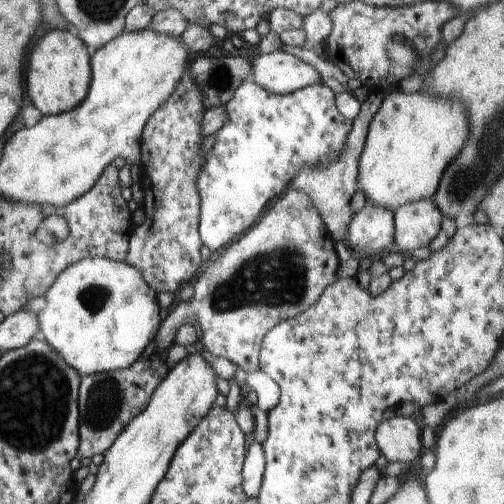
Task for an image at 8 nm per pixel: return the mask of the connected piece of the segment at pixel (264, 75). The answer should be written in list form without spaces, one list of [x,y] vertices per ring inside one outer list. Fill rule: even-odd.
[[[280,50],[258,54],[252,62],[254,82],[274,94],[296,92],[318,84],[318,78],[320,76],[311,64]]]

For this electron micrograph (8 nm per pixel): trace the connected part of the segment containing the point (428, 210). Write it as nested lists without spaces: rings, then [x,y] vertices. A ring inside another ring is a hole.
[[[432,199],[404,204],[394,216],[395,243],[401,251],[429,247],[444,220]]]

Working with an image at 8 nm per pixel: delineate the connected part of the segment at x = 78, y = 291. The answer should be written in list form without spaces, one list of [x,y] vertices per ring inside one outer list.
[[[101,257],[80,260],[66,268],[43,296],[46,306],[37,315],[39,337],[80,376],[129,368],[143,356],[160,329],[157,294],[146,285],[140,272],[125,262]]]

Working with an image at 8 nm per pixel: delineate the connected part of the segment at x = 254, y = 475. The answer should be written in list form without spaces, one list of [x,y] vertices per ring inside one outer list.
[[[249,440],[242,467],[242,489],[248,497],[257,498],[265,470],[263,449],[257,441]]]

